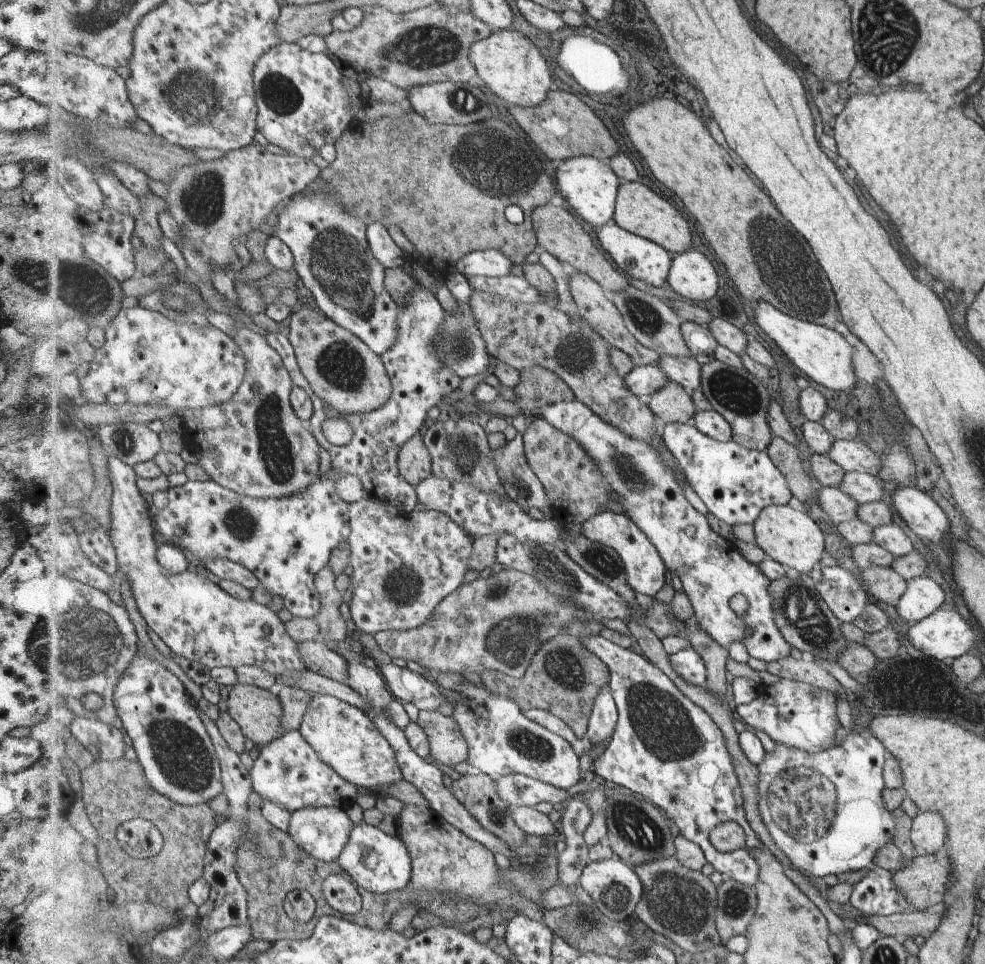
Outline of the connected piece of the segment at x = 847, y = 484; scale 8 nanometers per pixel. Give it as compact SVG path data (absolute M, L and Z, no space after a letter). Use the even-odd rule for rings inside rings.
M848 472L838 487L859 504L878 501L885 496L883 479L871 473Z

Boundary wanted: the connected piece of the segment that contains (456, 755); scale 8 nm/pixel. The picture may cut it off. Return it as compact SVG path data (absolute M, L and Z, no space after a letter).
M420 711L417 722L430 740L431 759L435 764L459 764L469 758L469 745L454 717L437 711Z

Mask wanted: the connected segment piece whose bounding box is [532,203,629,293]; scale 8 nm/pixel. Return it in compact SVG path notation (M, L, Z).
M547 203L533 213L532 219L540 249L546 250L559 261L567 262L575 270L589 275L606 292L622 291L629 282L623 278L622 272L615 270L615 266L609 262L609 258L601 252L602 248L599 248L599 245L595 246L593 236L583 228L581 217L577 218L575 212L571 212L571 209L573 208L567 210L563 206Z

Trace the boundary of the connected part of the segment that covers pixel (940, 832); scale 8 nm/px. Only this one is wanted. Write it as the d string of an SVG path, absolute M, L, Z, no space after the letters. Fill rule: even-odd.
M917 813L912 818L907 840L916 856L941 853L946 838L944 822L937 813Z

